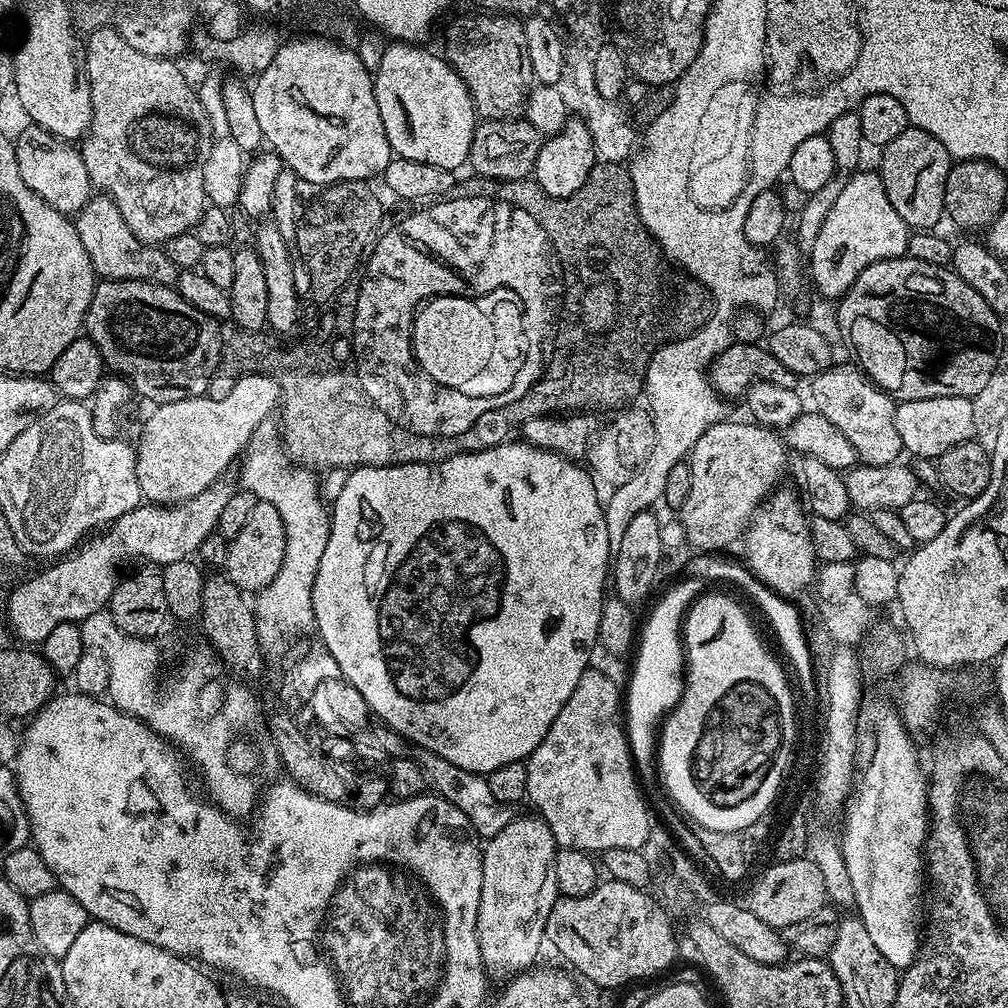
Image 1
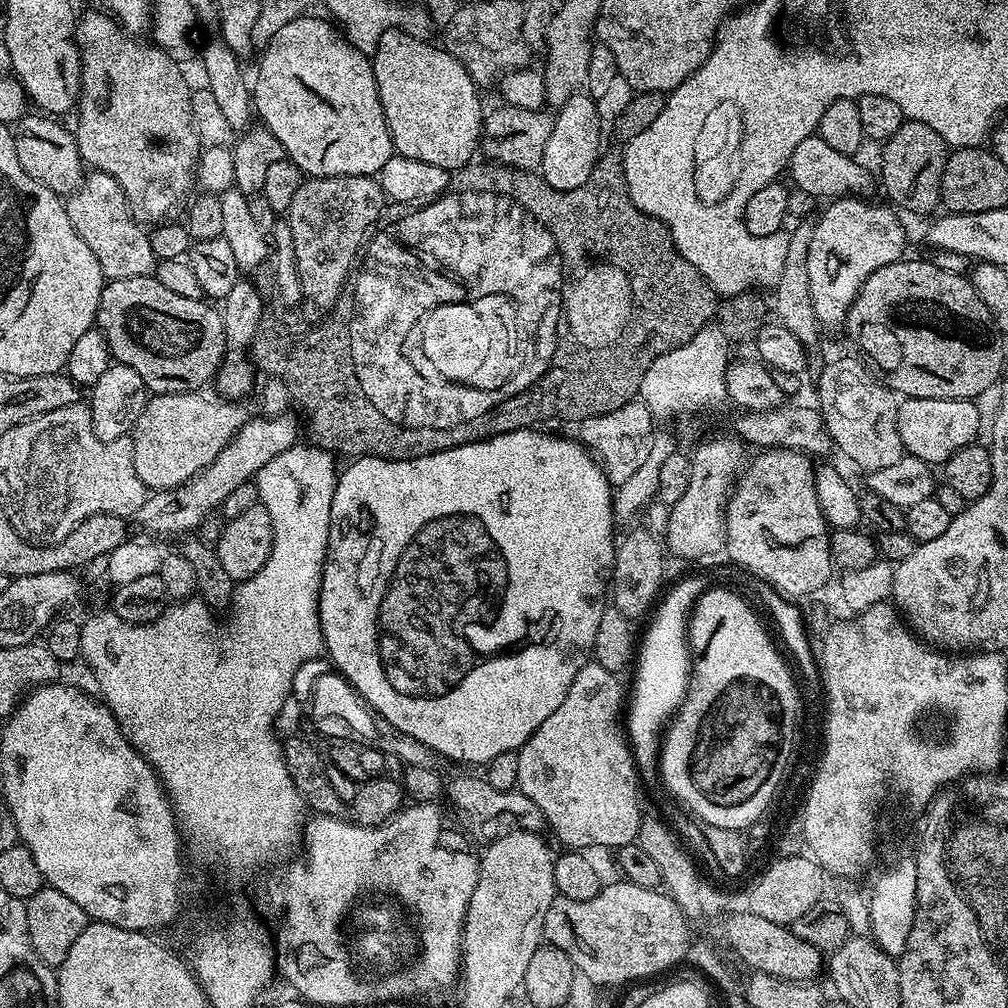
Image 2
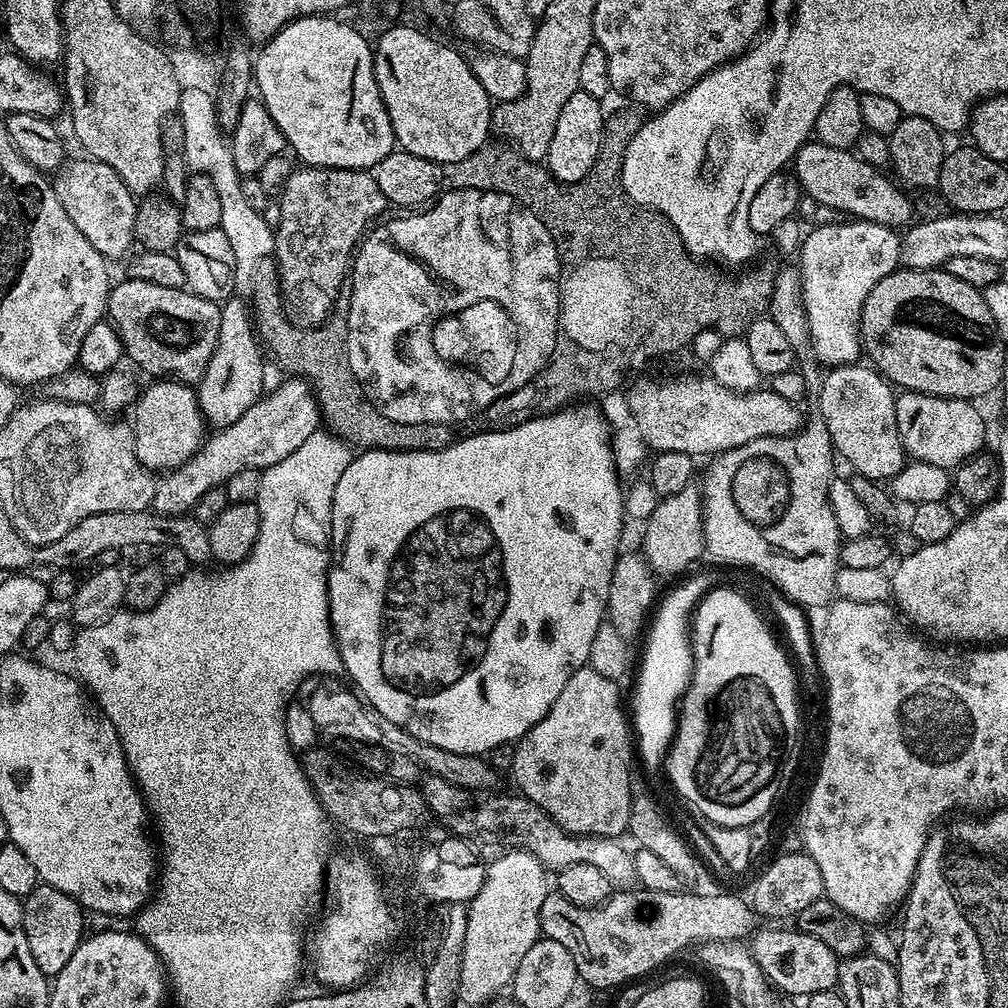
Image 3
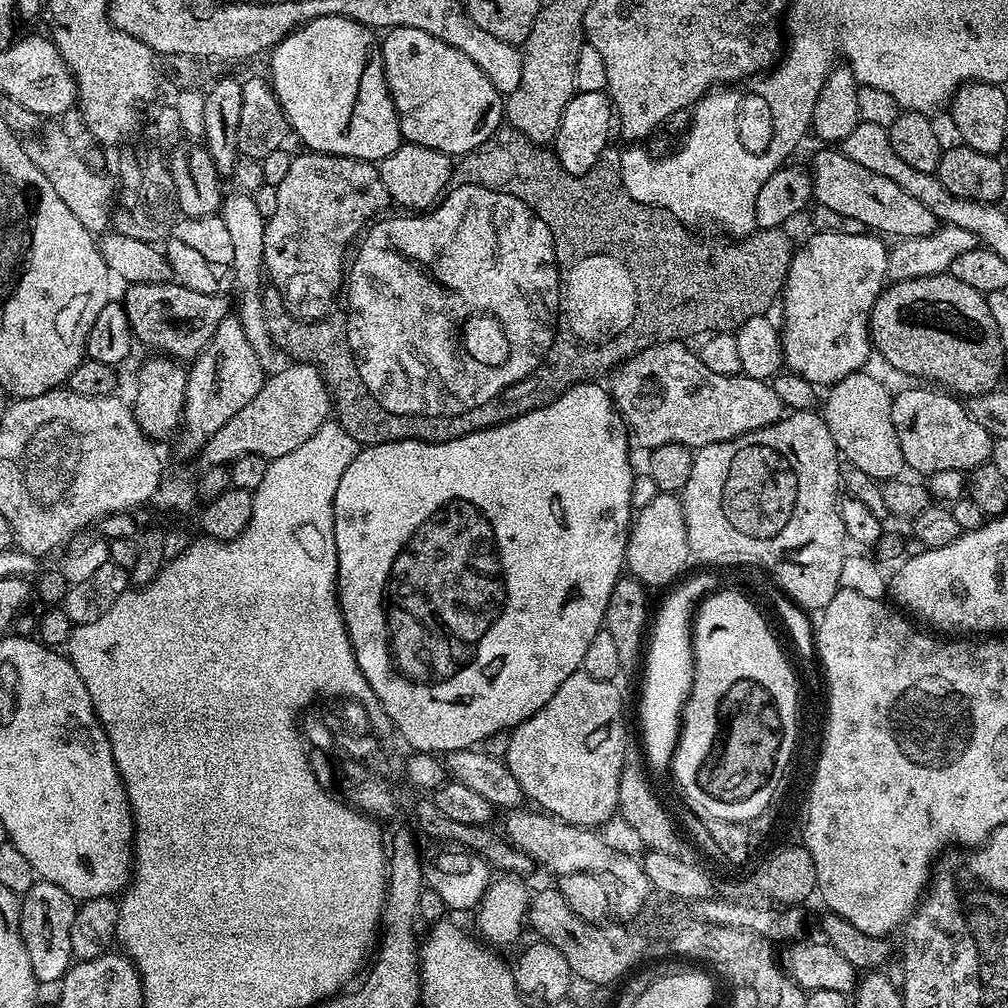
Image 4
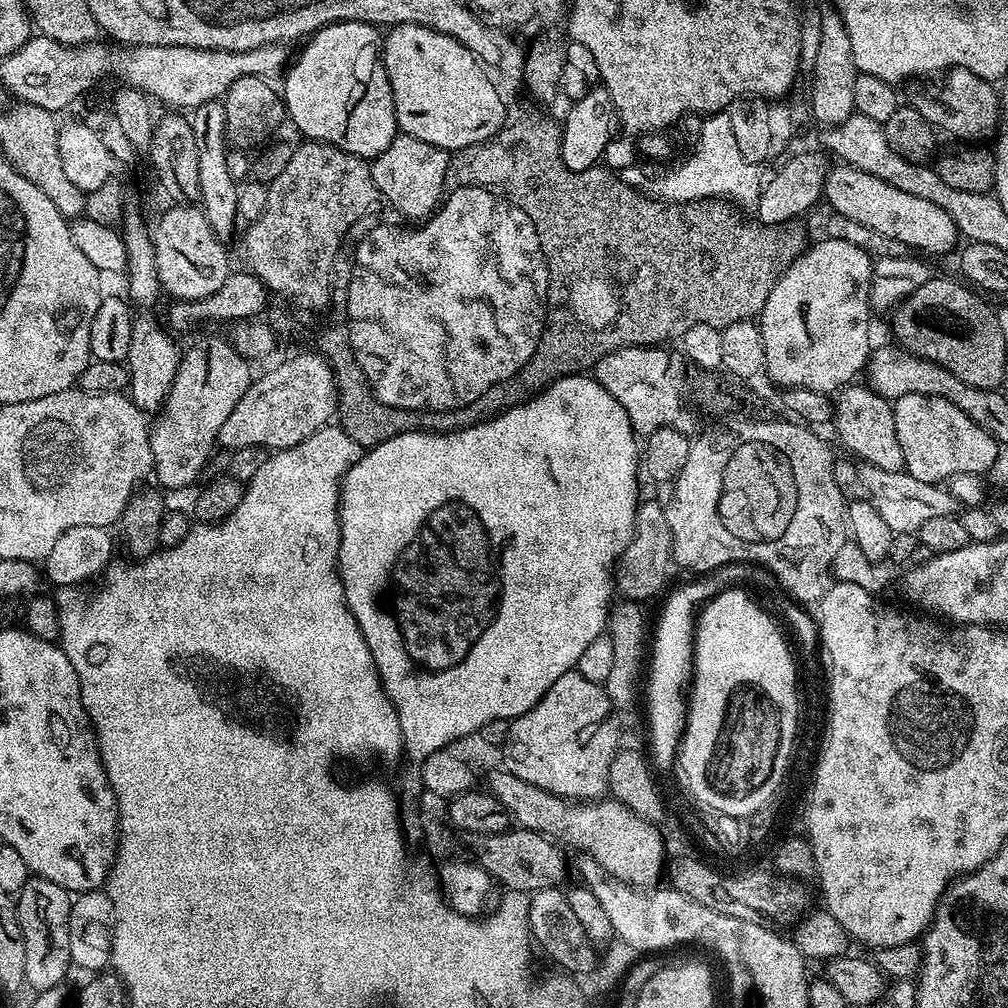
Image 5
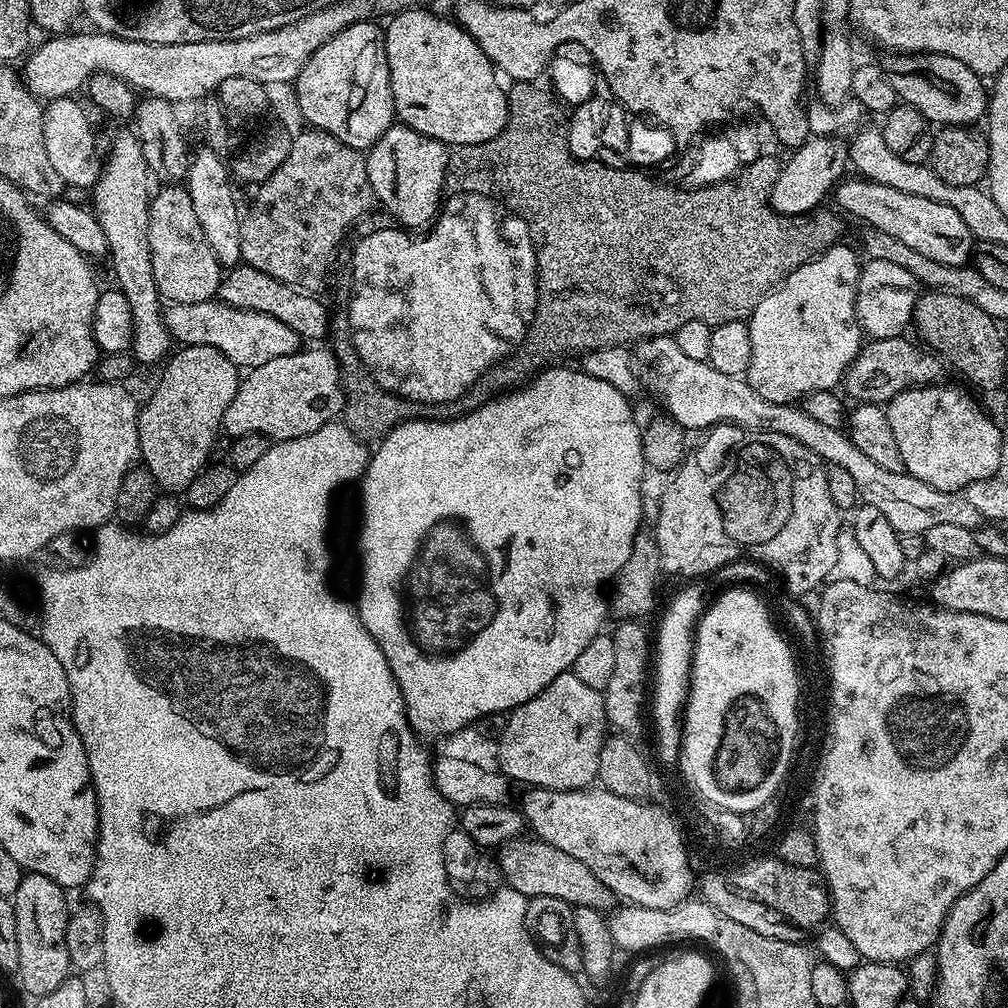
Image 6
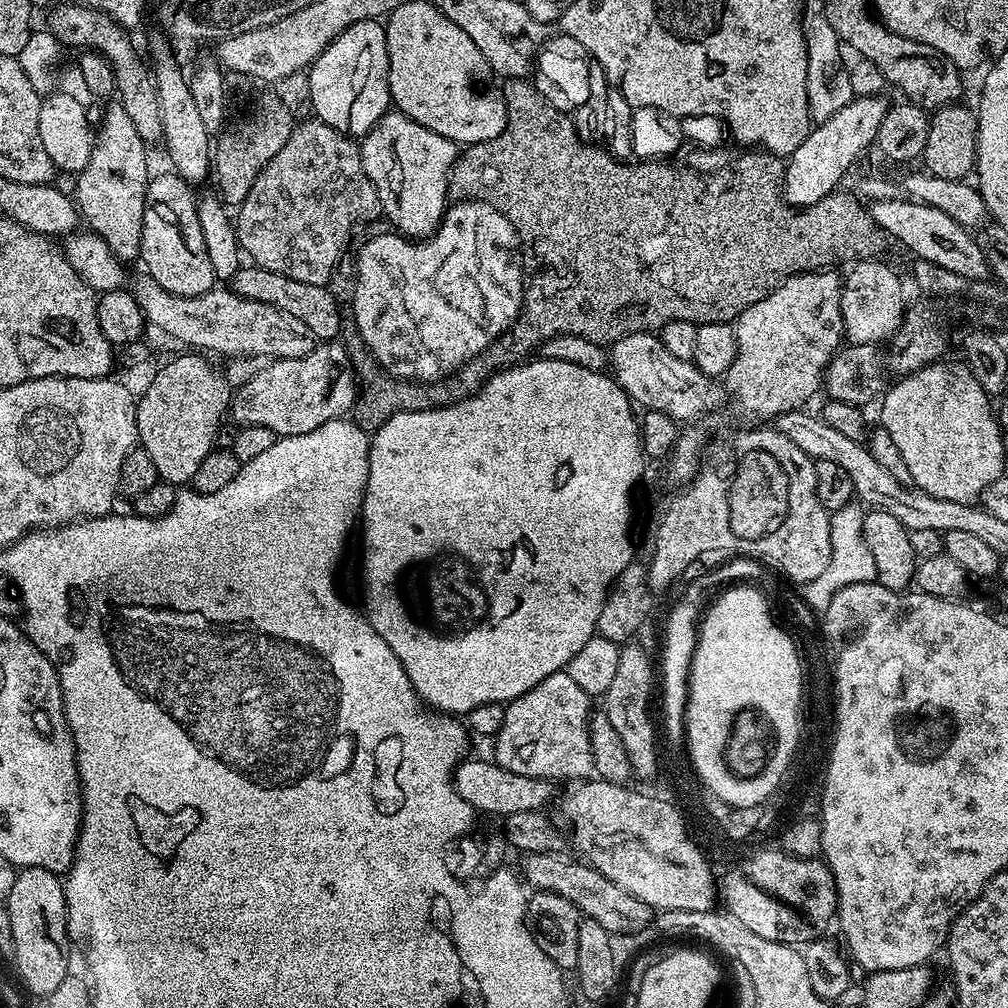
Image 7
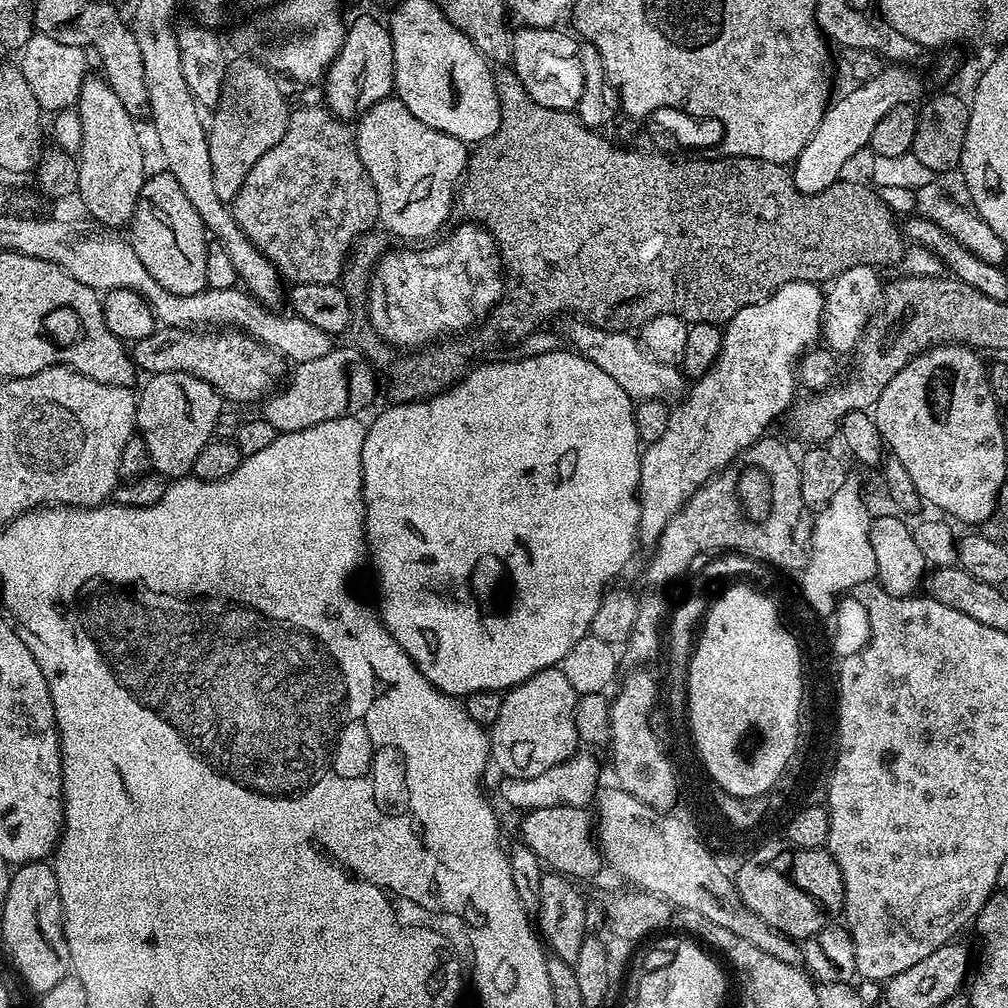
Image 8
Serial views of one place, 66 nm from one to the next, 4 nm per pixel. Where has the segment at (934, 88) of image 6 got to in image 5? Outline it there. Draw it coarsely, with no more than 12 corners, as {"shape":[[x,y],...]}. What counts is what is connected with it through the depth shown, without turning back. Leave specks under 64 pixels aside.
{"shape":[[949,68],[940,100],[914,107],[957,141],[991,141],[997,85]]}

